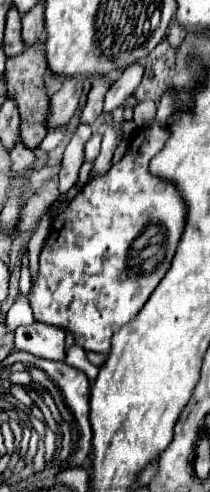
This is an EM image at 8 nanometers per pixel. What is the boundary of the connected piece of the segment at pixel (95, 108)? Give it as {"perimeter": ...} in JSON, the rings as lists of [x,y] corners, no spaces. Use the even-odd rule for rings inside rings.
{"perimeter":[[[106,76],[96,78],[96,84],[92,86],[92,90],[88,94],[86,106],[84,106],[82,116],[80,116],[82,124],[92,124],[102,114],[102,100],[104,100],[104,94],[106,94],[108,88],[110,88],[110,80]]]}

